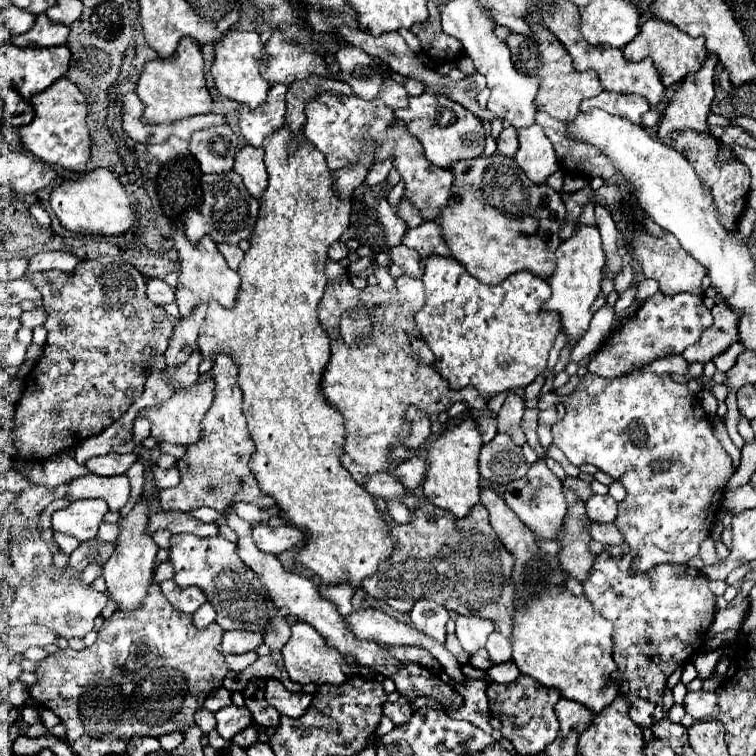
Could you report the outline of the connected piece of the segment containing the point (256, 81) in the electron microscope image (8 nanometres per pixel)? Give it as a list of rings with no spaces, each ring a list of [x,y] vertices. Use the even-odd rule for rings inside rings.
[[[228,31],[216,45],[214,45],[214,63],[210,67],[210,73],[214,77],[216,89],[220,95],[236,101],[246,103],[252,109],[262,105],[268,95],[268,81],[260,75],[260,59],[262,59],[264,45],[258,39],[258,33],[254,31]]]

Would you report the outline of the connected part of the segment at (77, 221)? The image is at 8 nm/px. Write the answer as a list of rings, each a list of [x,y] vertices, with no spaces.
[[[94,169],[76,179],[62,181],[62,185],[50,193],[50,209],[68,231],[82,235],[122,235],[134,225],[128,195],[110,169]]]

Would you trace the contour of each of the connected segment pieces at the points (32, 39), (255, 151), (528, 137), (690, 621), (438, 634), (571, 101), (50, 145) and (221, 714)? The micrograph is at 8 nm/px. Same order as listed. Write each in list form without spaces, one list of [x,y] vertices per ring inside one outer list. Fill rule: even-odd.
[[[36,15],[36,23],[30,31],[22,35],[10,35],[12,43],[18,47],[52,47],[64,45],[68,39],[68,27],[52,23],[46,15]]]
[[[244,145],[236,155],[234,171],[242,175],[244,185],[250,191],[250,195],[260,199],[266,189],[266,181],[268,181],[268,173],[264,165],[264,151],[260,147]]]
[[[540,125],[520,127],[518,143],[520,147],[516,151],[516,163],[532,183],[544,183],[548,175],[558,171],[556,153]]]
[[[626,543],[622,545],[606,545],[606,549],[596,555],[596,561],[592,565],[592,571],[588,573],[588,579],[584,581],[584,595],[588,597],[588,601],[594,605],[594,609],[608,621],[614,623],[614,661],[616,661],[616,671],[612,673],[612,679],[614,683],[620,683],[620,693],[630,701],[630,717],[634,723],[638,723],[642,729],[644,727],[652,727],[652,723],[660,721],[664,717],[664,711],[662,711],[662,693],[664,693],[664,687],[666,687],[666,679],[684,663],[684,659],[690,659],[698,647],[702,647],[702,643],[706,643],[706,633],[714,621],[714,611],[716,611],[716,595],[710,591],[708,587],[708,579],[704,573],[688,567],[688,565],[670,565],[670,563],[662,563],[660,567],[652,567],[648,569],[646,573],[636,573],[632,575],[630,573],[632,569],[632,553],[630,553],[630,547]]]
[[[420,599],[414,609],[410,611],[412,625],[422,631],[424,635],[436,639],[438,643],[444,643],[446,639],[446,621],[448,621],[448,611],[430,601],[430,599]]]
[[[528,37],[530,41],[536,43],[536,55],[530,55],[530,63],[528,65],[520,65],[518,69],[528,75],[540,75],[544,81],[540,85],[540,91],[538,91],[538,105],[540,105],[540,111],[546,111],[550,113],[554,119],[562,121],[562,123],[568,123],[572,119],[576,119],[578,115],[578,107],[584,99],[588,97],[596,97],[602,93],[602,85],[598,81],[598,75],[594,71],[586,71],[586,73],[576,73],[574,67],[572,67],[572,59],[568,55],[568,51],[564,49],[564,45],[552,37],[550,43],[538,43],[534,37]]]
[[[62,77],[42,93],[36,93],[32,97],[32,107],[34,119],[28,125],[18,127],[24,147],[50,165],[60,165],[70,171],[84,171],[90,157],[90,133],[86,127],[86,97],[80,93],[80,89],[72,85],[68,77]]]
[[[228,705],[220,711],[214,713],[216,715],[216,731],[222,739],[230,741],[236,733],[244,731],[246,727],[252,725],[252,713],[246,707],[236,707],[236,705]]]

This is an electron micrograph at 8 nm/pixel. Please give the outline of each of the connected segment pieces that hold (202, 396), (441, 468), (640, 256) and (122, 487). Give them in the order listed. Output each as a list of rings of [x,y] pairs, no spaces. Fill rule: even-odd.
[[[198,379],[190,387],[180,387],[174,389],[172,397],[156,407],[148,407],[140,411],[140,417],[146,417],[152,423],[150,435],[158,443],[180,443],[180,445],[190,445],[200,439],[200,421],[204,419],[206,411],[210,409],[214,399],[214,379]]]
[[[472,419],[462,421],[460,425],[438,435],[438,439],[430,441],[426,445],[428,473],[422,485],[426,499],[440,509],[452,511],[458,519],[466,517],[480,499],[480,473],[478,473],[480,449],[482,449],[480,431]]]
[[[632,231],[632,249],[634,249],[634,259],[640,265],[642,273],[648,279],[656,279],[660,283],[660,291],[666,295],[676,295],[676,293],[692,293],[692,295],[704,295],[702,289],[702,279],[708,273],[692,255],[688,255],[678,239],[674,235],[664,235],[664,237],[652,237],[646,231]]]
[[[84,475],[76,477],[68,483],[66,491],[70,501],[78,499],[106,499],[110,511],[120,511],[120,507],[130,497],[130,483],[126,475],[114,477],[100,477],[100,475]]]

